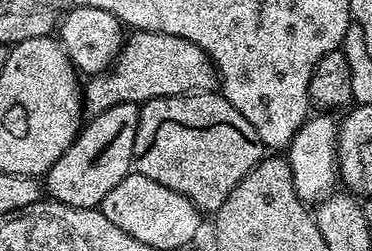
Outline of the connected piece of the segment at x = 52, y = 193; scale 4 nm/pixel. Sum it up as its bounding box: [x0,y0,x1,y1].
[45,101,139,209]

